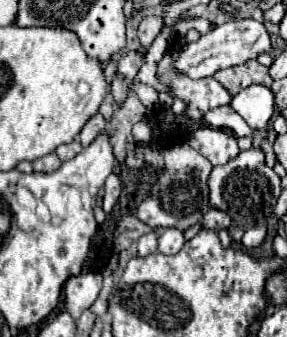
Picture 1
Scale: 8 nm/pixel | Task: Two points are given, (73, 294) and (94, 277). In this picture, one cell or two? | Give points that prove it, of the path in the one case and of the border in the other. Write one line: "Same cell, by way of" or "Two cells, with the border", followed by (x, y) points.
Same cell, by way of (73, 295)

